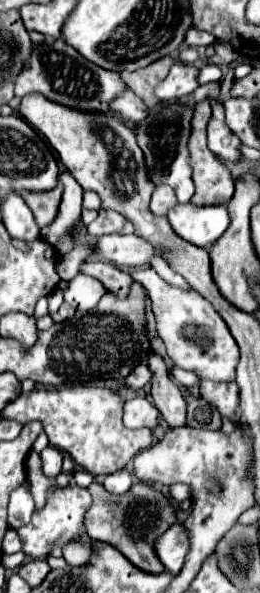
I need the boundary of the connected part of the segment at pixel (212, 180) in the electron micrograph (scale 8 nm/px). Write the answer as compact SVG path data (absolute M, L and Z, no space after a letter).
M204 99L196 105L194 111L194 119L192 119L192 133L190 133L190 165L192 165L192 179L196 183L196 193L192 197L192 203L196 205L226 205L230 201L230 197L234 195L234 179L232 173L228 171L228 167L218 161L218 157L206 147L206 125L210 119L210 99Z

